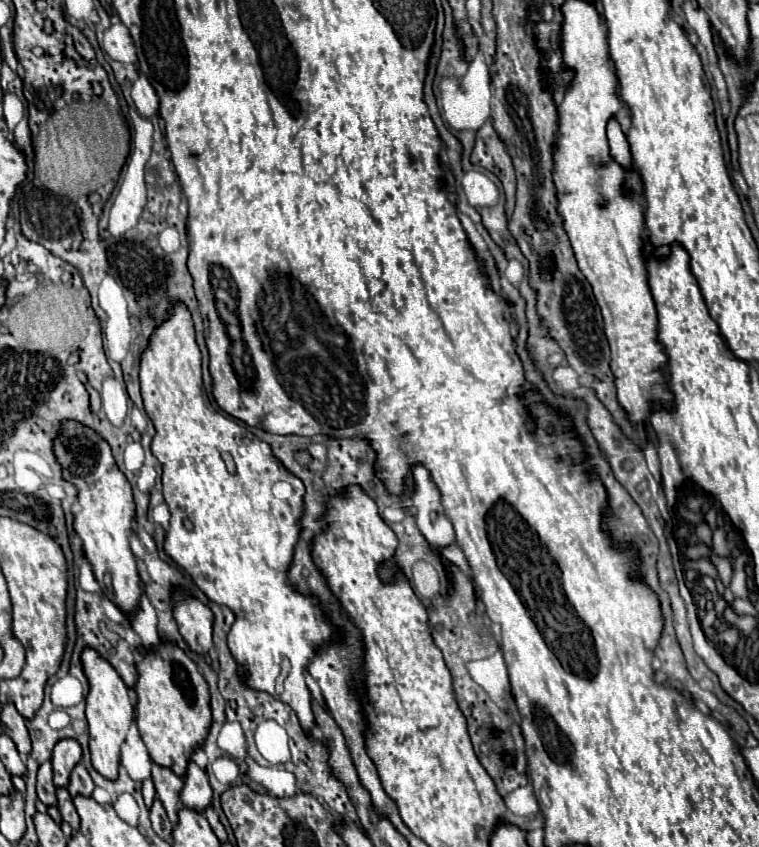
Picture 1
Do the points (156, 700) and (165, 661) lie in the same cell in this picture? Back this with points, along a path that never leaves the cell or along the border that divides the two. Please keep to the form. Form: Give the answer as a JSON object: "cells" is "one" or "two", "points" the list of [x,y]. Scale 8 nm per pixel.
{"cells":"one","points":[[153,680]]}

